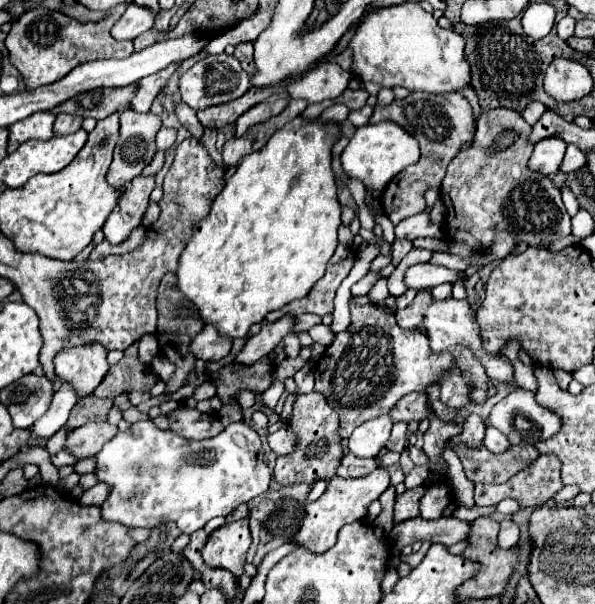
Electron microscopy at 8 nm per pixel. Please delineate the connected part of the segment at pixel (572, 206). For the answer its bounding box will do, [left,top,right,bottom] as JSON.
[561,187,579,217]

